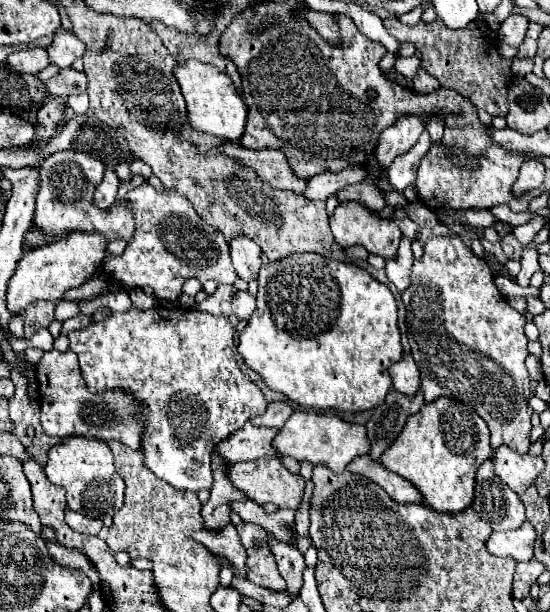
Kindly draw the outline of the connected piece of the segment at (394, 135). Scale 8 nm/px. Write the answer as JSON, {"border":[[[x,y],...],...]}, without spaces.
{"border":[[[400,116],[394,126],[386,128],[380,134],[378,148],[376,148],[376,160],[380,168],[388,168],[396,160],[396,156],[406,154],[424,132],[424,122],[418,116]]]}

